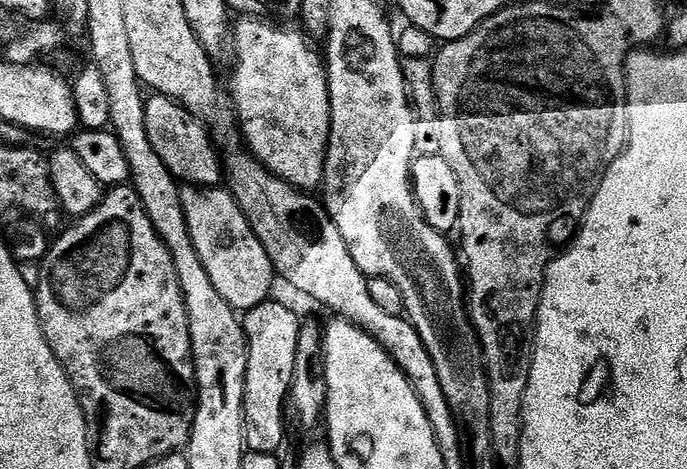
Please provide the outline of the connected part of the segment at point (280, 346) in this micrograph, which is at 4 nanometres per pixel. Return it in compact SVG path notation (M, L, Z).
M265 302L245 311L242 316L245 338L248 343L248 373L245 376L244 438L249 452L279 453L284 444L286 412L291 379L294 378L295 354L301 318L295 316L284 304Z

